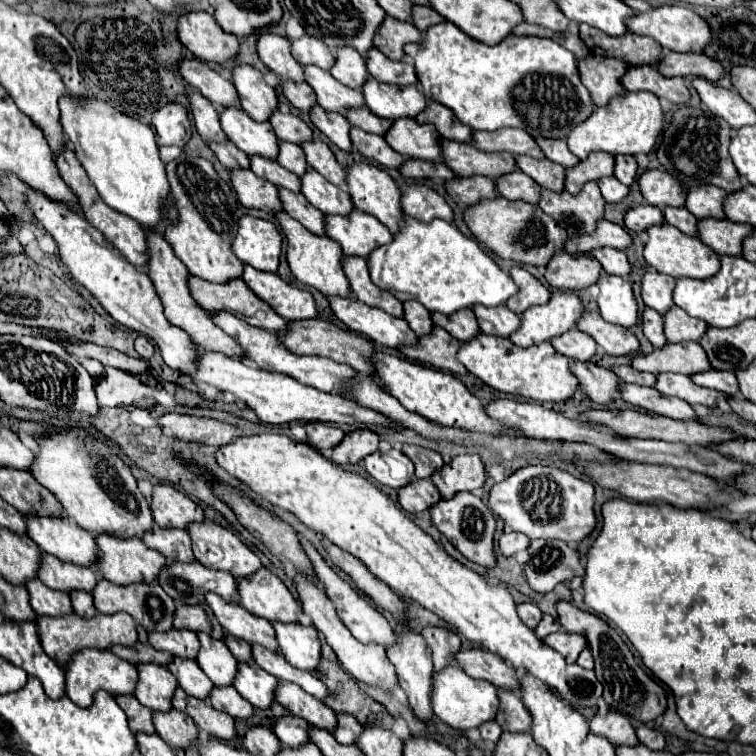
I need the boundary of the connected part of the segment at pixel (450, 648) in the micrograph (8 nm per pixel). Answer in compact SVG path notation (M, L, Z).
M424 626L422 636L432 652L434 670L442 670L444 666L448 666L448 658L452 658L460 650L460 636L444 628Z

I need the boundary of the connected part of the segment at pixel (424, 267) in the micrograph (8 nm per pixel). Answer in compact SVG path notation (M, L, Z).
M404 216L394 240L370 252L368 270L372 282L400 302L418 300L430 312L442 314L454 314L474 304L500 306L518 292L514 280L496 266L476 240L464 236L454 224L440 218L422 222Z

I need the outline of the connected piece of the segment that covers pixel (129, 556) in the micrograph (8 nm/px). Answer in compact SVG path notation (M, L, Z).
M108 534L96 536L98 540L98 562L96 568L100 570L102 578L126 586L130 582L154 582L162 566L166 566L166 558L158 554L158 550L150 550L140 538L110 538Z

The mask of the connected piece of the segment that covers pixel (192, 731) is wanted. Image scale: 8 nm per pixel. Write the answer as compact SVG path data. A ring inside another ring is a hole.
M168 710L168 712L152 712L152 718L156 732L172 748L186 748L194 744L198 728L188 714L182 714L180 710Z

